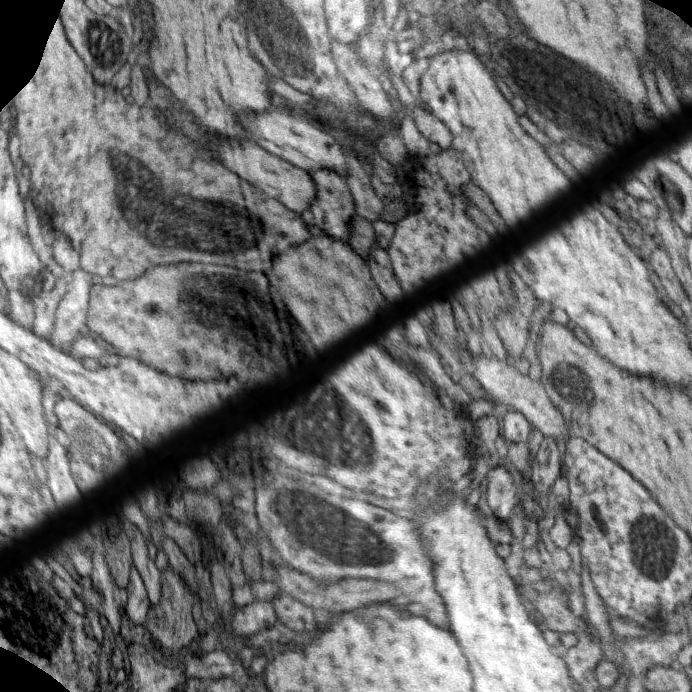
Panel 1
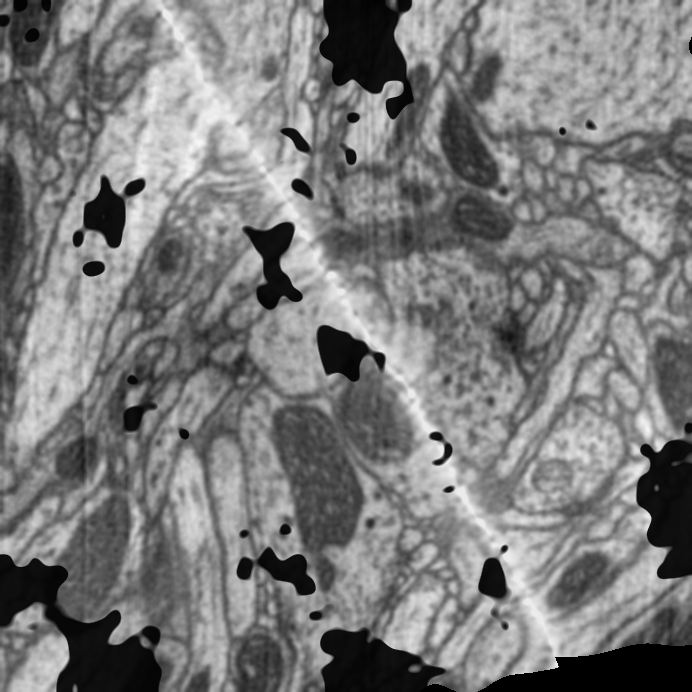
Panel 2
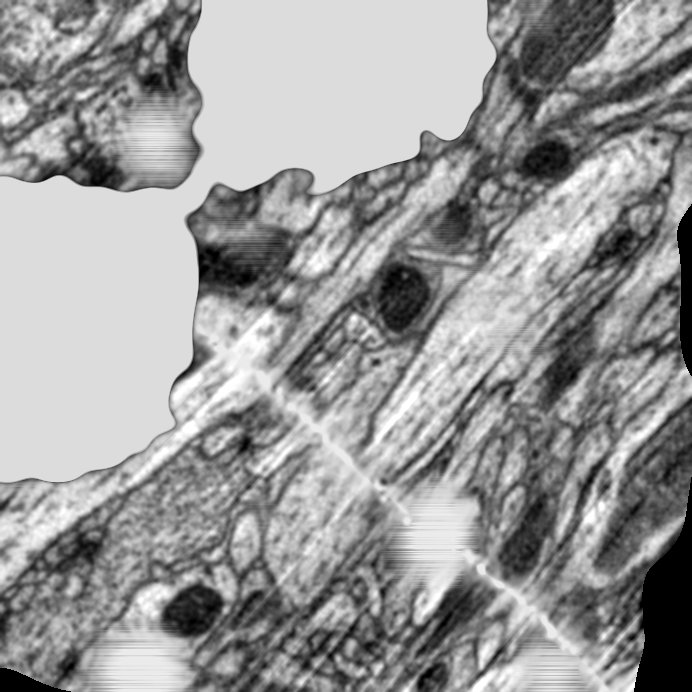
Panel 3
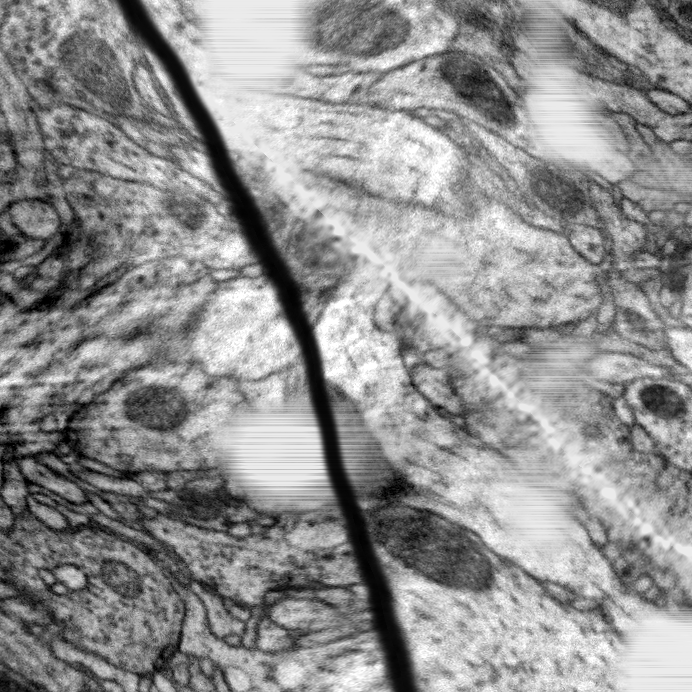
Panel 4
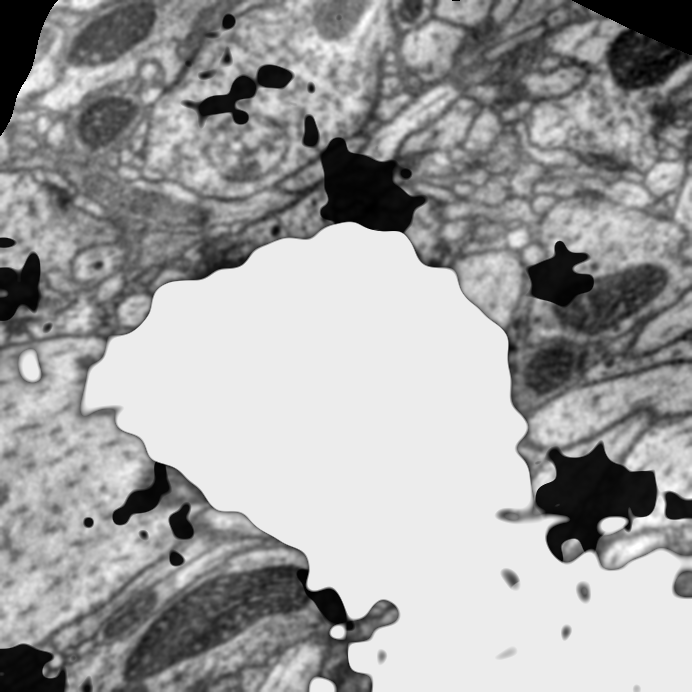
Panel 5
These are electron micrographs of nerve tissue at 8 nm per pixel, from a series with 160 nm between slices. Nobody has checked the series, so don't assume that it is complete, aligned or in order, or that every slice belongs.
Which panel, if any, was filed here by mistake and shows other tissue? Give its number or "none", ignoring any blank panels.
none

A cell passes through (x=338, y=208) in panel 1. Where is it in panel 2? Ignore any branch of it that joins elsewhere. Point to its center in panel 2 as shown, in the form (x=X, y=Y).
(x=204, y=391)

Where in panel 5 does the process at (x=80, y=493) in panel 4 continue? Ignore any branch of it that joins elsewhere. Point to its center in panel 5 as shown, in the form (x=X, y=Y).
(x=449, y=131)

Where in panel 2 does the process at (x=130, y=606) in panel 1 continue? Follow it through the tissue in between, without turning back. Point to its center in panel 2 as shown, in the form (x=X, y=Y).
(x=640, y=268)

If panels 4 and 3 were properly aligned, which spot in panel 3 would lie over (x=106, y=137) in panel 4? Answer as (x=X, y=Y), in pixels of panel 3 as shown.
(x=512, y=18)

